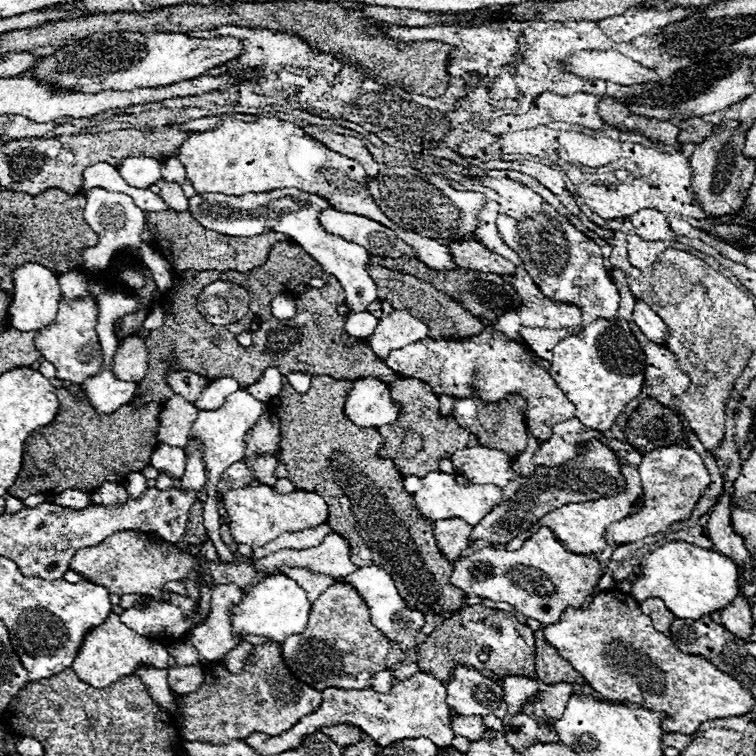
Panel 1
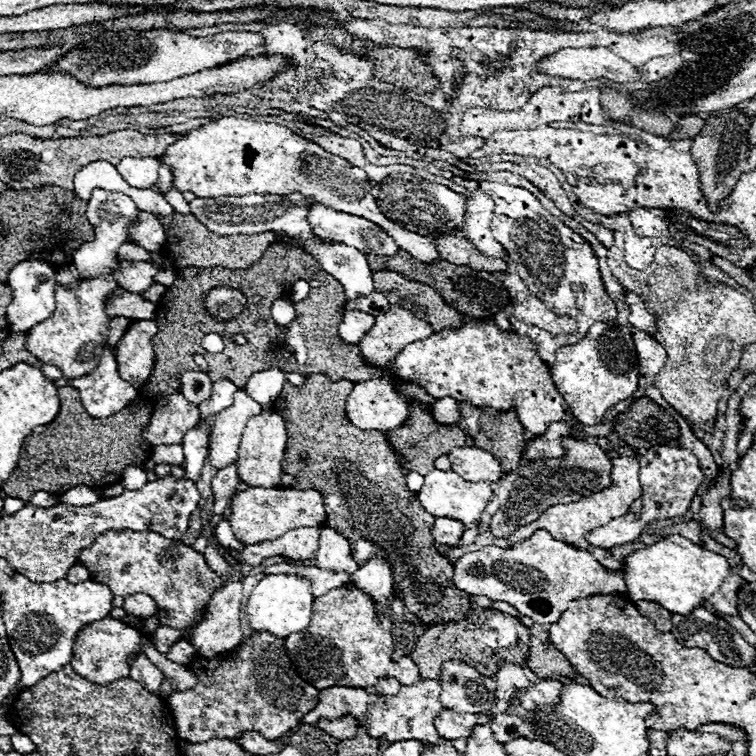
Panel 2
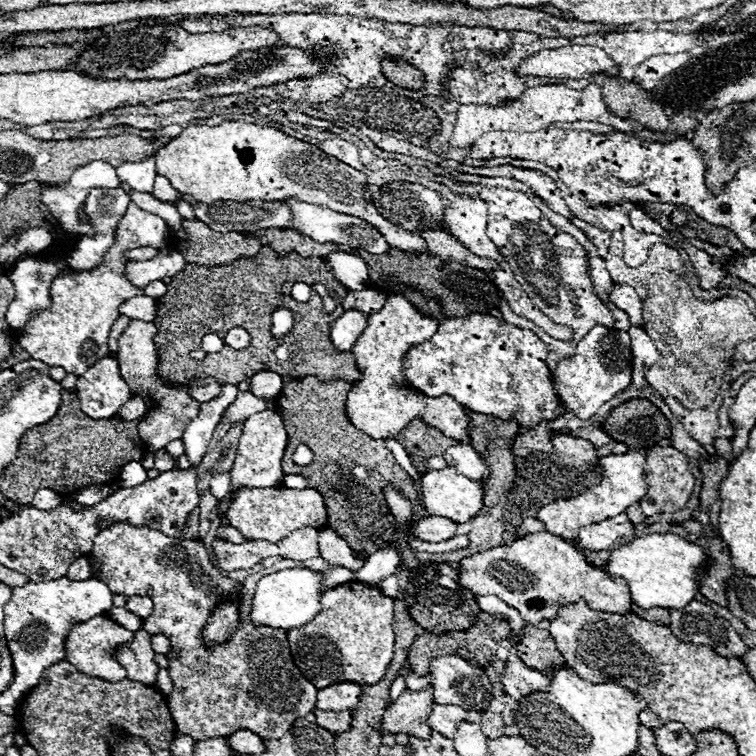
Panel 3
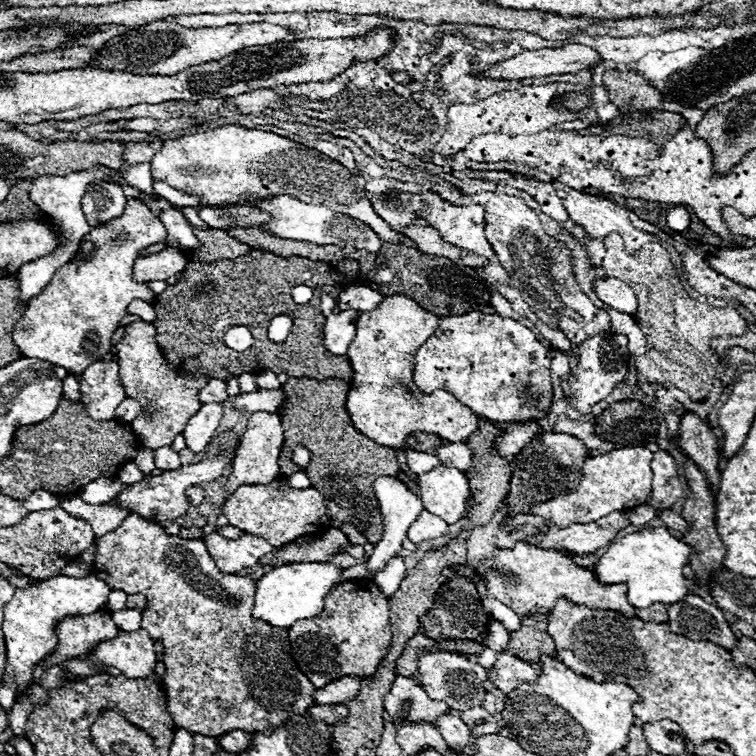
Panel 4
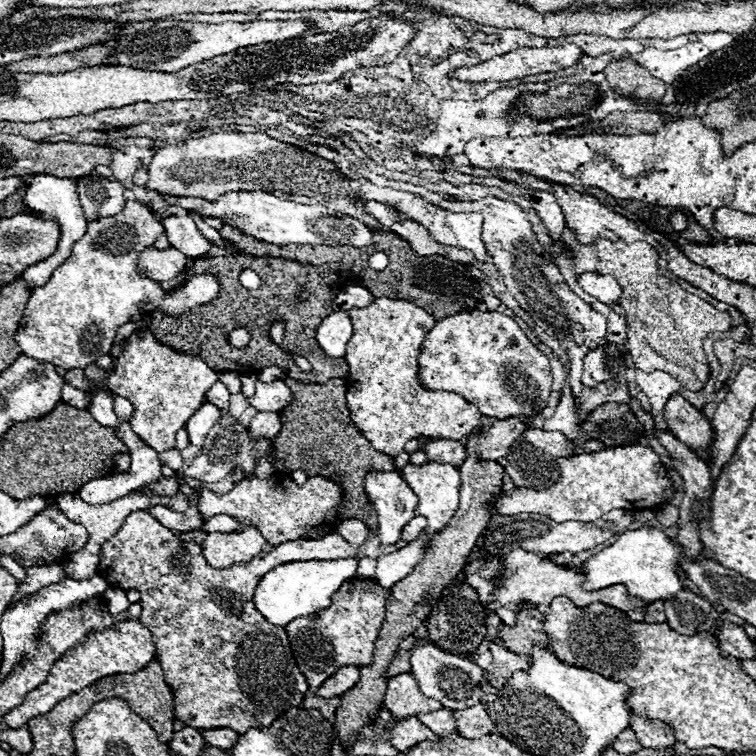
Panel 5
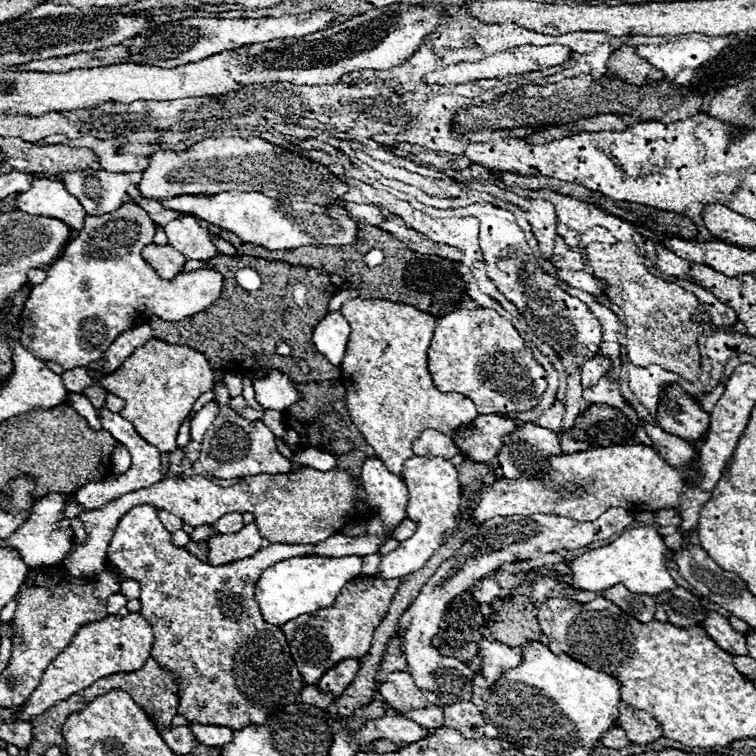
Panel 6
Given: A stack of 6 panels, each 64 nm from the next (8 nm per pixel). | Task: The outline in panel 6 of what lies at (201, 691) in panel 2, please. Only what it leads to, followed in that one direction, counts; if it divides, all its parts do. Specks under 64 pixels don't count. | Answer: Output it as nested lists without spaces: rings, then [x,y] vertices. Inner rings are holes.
[[[140,504],[128,510],[114,532],[114,538],[108,546],[106,560],[108,564],[114,564],[120,568],[124,580],[140,580],[142,592],[140,592],[140,614],[150,622],[154,630],[152,640],[152,658],[160,662],[164,668],[174,670],[182,682],[180,682],[180,706],[178,712],[186,716],[188,722],[198,724],[220,724],[228,726],[232,730],[240,730],[248,724],[262,726],[270,712],[274,712],[280,706],[286,706],[290,702],[298,702],[298,696],[302,692],[304,680],[290,656],[284,632],[276,626],[270,626],[264,622],[260,608],[254,600],[254,586],[262,574],[264,568],[300,554],[328,554],[328,556],[350,556],[350,554],[374,554],[386,534],[376,536],[344,536],[336,534],[324,544],[306,546],[306,544],[270,544],[266,548],[260,548],[252,558],[244,558],[232,564],[224,566],[210,566],[200,562],[196,556],[192,556],[188,550],[176,548],[170,540],[170,532],[164,530],[164,526],[158,520],[156,508],[150,504]]]

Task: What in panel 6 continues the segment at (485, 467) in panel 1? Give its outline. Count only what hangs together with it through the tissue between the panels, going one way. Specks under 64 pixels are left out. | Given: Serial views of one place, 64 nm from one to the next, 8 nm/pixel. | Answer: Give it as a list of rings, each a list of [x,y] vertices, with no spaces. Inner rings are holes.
[[[432,428],[422,430],[420,436],[416,440],[412,440],[412,450],[418,456],[440,456],[440,458],[448,458],[448,460],[458,456],[458,450],[454,448],[452,440],[446,434],[436,432]]]

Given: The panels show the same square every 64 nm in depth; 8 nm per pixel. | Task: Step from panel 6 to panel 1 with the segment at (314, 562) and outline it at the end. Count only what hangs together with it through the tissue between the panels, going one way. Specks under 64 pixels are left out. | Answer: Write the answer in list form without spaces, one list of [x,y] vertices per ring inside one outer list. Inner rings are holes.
[[[274,574],[260,580],[246,596],[244,600],[234,608],[232,626],[236,634],[256,634],[266,636],[276,642],[284,642],[292,634],[304,632],[310,616],[310,600],[306,592],[288,576]]]

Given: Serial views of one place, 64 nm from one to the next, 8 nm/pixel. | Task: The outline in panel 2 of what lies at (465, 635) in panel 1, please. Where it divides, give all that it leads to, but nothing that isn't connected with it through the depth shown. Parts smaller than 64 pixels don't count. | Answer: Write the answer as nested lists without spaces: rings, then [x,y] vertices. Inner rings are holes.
[[[474,608],[464,622],[458,624],[442,624],[428,628],[416,642],[412,660],[420,670],[422,678],[438,678],[440,664],[450,658],[458,658],[482,674],[494,676],[498,672],[498,662],[506,660],[518,666],[526,664],[526,654],[530,646],[528,628],[522,626],[514,616],[504,614],[494,608]]]

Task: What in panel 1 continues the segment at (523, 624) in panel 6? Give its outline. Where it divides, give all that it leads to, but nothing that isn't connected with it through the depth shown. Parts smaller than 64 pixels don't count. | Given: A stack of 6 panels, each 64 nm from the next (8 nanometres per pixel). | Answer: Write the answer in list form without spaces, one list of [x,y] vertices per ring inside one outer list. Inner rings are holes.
[[[542,628],[534,630],[536,638],[536,654],[534,654],[534,668],[540,682],[556,684],[556,682],[568,682],[568,684],[584,684],[584,678],[572,668],[572,664],[560,656],[560,652],[550,646],[544,638]]]

